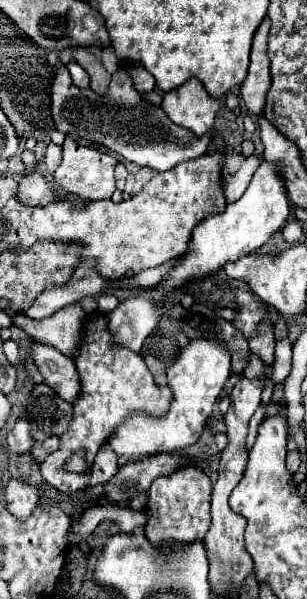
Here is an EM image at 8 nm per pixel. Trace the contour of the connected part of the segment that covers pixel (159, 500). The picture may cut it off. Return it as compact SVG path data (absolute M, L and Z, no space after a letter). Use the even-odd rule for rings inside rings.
M179 467L175 473L167 477L159 477L153 481L149 489L147 515L149 521L145 525L145 535L151 543L191 543L195 539L205 537L211 517L211 479L199 467Z

